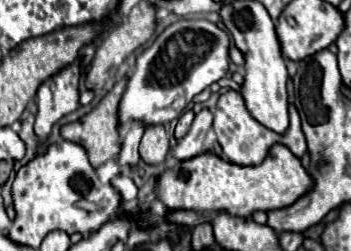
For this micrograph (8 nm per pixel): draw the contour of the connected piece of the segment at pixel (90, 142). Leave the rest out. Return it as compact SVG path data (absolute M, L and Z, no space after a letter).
M125 78L119 80L89 114L85 114L85 116L83 116L81 120L77 120L77 122L71 122L71 124L61 126L61 136L63 136L65 140L75 142L75 144L81 144L81 146L87 150L87 156L89 156L93 168L99 168L103 162L107 162L107 160L111 160L113 156L119 154L117 106L119 106L119 100L121 100L123 90L125 90Z

